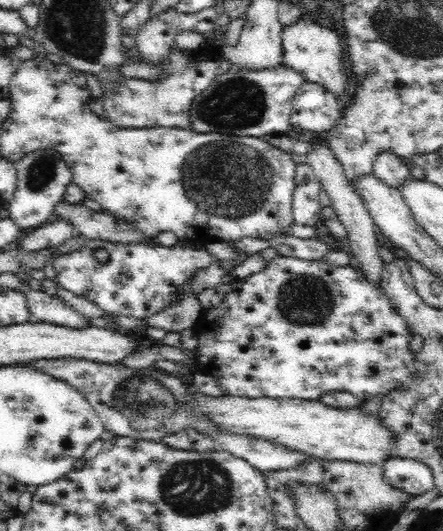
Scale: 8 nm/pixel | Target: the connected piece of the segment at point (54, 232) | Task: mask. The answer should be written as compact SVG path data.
M58 218L50 224L43 224L23 234L17 243L25 250L37 251L43 248L56 248L76 234L75 226L69 220Z

